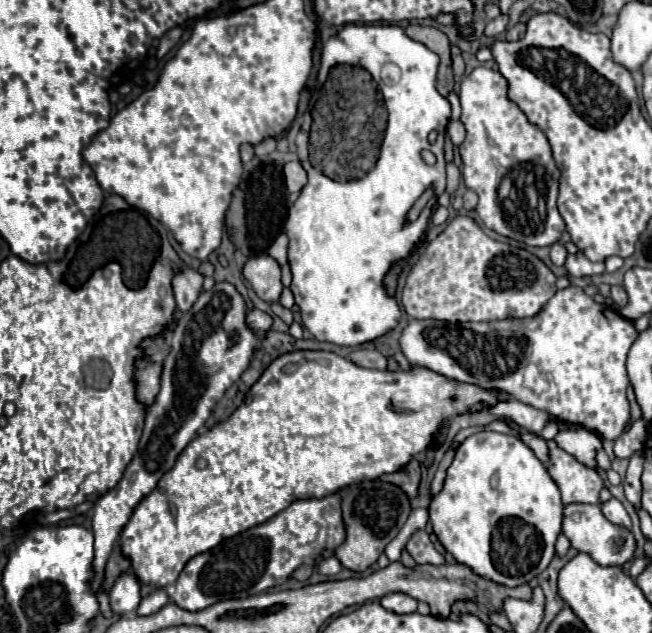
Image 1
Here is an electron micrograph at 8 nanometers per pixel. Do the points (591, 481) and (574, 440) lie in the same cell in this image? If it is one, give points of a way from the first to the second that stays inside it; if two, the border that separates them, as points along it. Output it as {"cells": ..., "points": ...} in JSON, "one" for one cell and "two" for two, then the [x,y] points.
{"cells":"two","points":[[555,439],[559,448],[575,456],[581,464],[592,469],[598,469]]}

